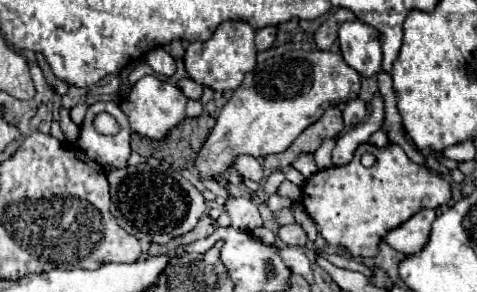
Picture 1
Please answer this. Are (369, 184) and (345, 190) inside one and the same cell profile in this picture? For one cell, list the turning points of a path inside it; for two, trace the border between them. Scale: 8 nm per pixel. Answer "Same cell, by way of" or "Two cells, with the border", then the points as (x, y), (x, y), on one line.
Same cell, by way of (357, 190)

